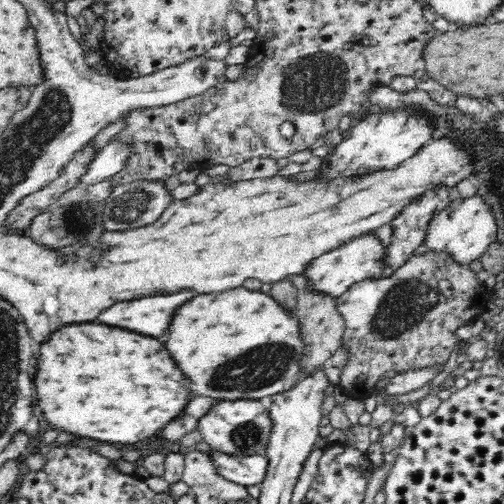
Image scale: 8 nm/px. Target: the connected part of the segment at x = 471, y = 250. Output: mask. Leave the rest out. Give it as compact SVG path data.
M476 193L472 198L456 199L450 202L440 214L436 214L430 222L430 230L422 249L445 250L459 264L468 265L480 260L486 254L488 247L498 241L498 223L496 215L482 194Z

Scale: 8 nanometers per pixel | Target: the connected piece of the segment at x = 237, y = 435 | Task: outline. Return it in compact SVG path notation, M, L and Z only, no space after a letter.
M238 399L220 401L212 406L200 418L196 428L213 452L246 458L260 453L264 454L269 446L274 421L270 418L268 408L259 399Z

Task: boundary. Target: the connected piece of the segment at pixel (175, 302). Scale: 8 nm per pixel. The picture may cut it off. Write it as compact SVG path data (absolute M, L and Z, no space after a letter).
M180 290L178 294L144 296L130 302L118 302L104 310L98 316L98 322L160 338L170 332L172 318L180 306L190 302L194 296L198 296L196 290Z

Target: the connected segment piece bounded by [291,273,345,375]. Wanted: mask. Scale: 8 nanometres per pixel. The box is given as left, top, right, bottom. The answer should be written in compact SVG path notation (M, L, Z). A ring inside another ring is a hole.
M304 273L292 275L291 281L298 291L294 311L302 323L302 335L306 341L306 356L302 358L302 371L304 375L308 375L316 369L324 369L324 366L329 364L330 357L341 346L345 331L344 317L338 311L337 298L314 289L308 275Z

